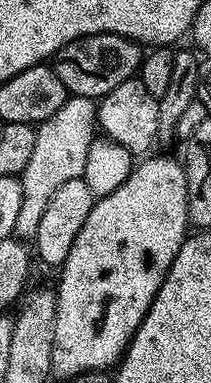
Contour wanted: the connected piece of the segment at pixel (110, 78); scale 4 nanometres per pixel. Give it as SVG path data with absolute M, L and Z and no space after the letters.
M115 33L84 35L70 43L64 43L52 56L51 66L69 95L82 95L100 101L115 85L134 78L140 72L143 58L142 44Z

